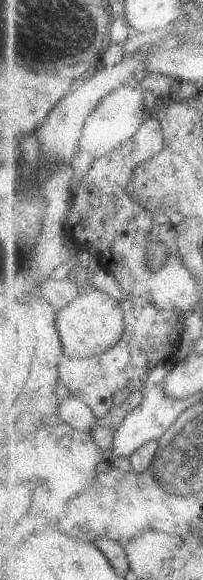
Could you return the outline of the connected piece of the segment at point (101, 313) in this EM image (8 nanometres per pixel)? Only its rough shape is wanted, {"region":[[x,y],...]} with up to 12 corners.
{"region":[[82,290],[58,317],[68,357],[102,355],[127,332],[121,301]]}

